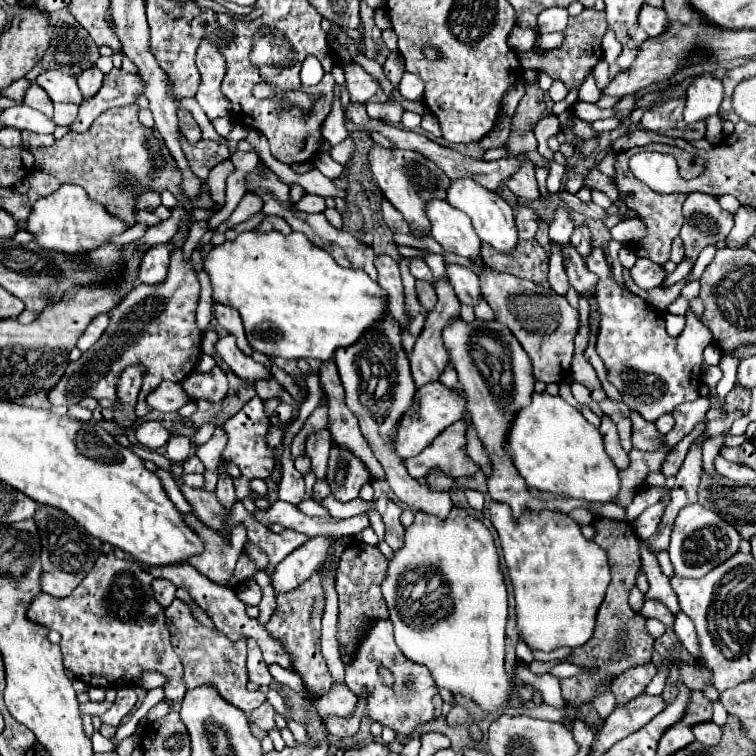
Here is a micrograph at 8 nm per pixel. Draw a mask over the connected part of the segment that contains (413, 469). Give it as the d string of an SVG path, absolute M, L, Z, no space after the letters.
M454 422L444 432L440 432L430 446L426 446L418 456L404 460L408 474L414 478L428 476L432 472L446 474L450 478L460 478L478 472L478 466L466 454L464 442L464 422Z

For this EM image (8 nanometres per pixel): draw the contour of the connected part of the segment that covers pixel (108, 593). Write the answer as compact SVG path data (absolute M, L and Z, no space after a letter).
M110 544L102 546L94 568L88 572L88 576L76 586L76 590L70 596L54 598L46 592L40 592L28 608L28 618L32 622L38 622L50 630L58 630L62 634L60 648L62 648L62 656L64 656L64 668L70 670L74 674L74 678L82 680L88 686L100 686L100 688L138 686L146 694L148 688L142 686L142 674L148 670L154 670L154 672L160 672L162 676L166 676L166 684L162 686L164 702L180 704L188 690L184 684L182 662L170 646L170 632L166 626L164 608L154 598L152 574L136 568L134 562L116 558Z

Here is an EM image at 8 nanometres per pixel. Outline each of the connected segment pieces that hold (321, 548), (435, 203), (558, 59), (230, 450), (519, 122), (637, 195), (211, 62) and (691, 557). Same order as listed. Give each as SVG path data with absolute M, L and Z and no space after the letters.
M314 536L300 548L296 548L280 566L276 566L276 574L272 574L272 586L276 592L294 590L304 580L308 580L318 566L326 560L328 550L332 546L332 536Z
M430 198L426 202L426 216L432 224L430 236L446 250L464 258L476 258L480 254L480 238L472 230L470 218L450 206L446 200Z
M584 8L578 16L568 20L568 28L566 28L566 40L562 42L560 48L548 50L542 58L536 58L536 54L532 56L532 52L522 52L520 60L524 68L532 68L538 66L540 70L548 72L554 80L562 80L568 88L580 88L582 80L588 76L588 72L596 66L596 62L600 60L600 42L602 36L606 32L606 18L604 12L592 10L592 8Z
M254 396L248 404L244 404L244 408L238 414L234 414L232 418L228 418L224 424L224 430L228 432L228 444L222 452L222 458L228 458L230 462L234 462L242 472L242 478L234 480L238 500L250 494L248 480L268 478L268 474L272 474L274 456L272 456L272 450L270 450L268 440L266 440L268 428L270 428L270 418L264 414L264 406L262 406L262 400L258 396Z
M528 86L526 96L520 100L516 114L512 118L512 132L506 142L506 150L510 156L518 156L518 154L526 154L530 150L536 150L538 142L534 138L532 126L542 116L546 116L544 92L538 86Z
M632 148L626 152L620 152L616 158L616 186L620 190L620 194L632 194L632 198L626 198L626 206L636 210L640 220L646 222L648 226L648 236L644 240L638 242L638 246L634 246L638 256L646 256L650 260L654 260L656 264L664 264L670 260L670 248L672 248L672 240L680 234L682 228L682 202L686 200L686 194L660 194L654 192L652 188L648 188L644 182L636 180L634 174L628 168L628 160L632 154L640 152L640 148Z
M202 42L196 54L196 66L200 70L200 86L196 100L210 120L218 116L230 116L232 104L220 92L220 82L224 78L224 58L210 42Z
M700 504L686 506L684 510L680 510L680 514L678 514L676 522L674 522L670 548L668 548L670 562L672 562L672 568L674 568L674 576L700 578L700 576L708 574L708 570L712 570L720 562L728 560L734 552L738 552L740 540L742 538L736 532L736 528L730 526L728 522L724 522L712 510L708 510L708 508L700 506Z

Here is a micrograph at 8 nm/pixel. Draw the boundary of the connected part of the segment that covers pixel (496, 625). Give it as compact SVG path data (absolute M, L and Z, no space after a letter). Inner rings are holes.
M452 506L450 516L446 520L440 520L436 516L418 512L414 514L414 522L404 532L404 546L394 552L394 556L388 560L388 572L386 578L380 584L384 600L390 610L390 622L394 624L394 638L398 648L410 658L412 662L424 664L430 670L432 680L438 688L444 688L452 694L462 694L466 698L476 700L484 710L492 712L498 706L510 706L508 698L512 694L508 680L504 672L504 626L508 616L508 598L506 598L506 584L504 574L500 570L500 558L498 550L494 546L494 538L490 530L476 518L472 518L464 508ZM418 566L432 566L438 568L442 578L450 586L450 598L452 606L438 606L438 604L422 604L422 602L408 602L408 604L420 604L420 610L398 610L398 598L402 596L402 576L404 570L412 570Z

